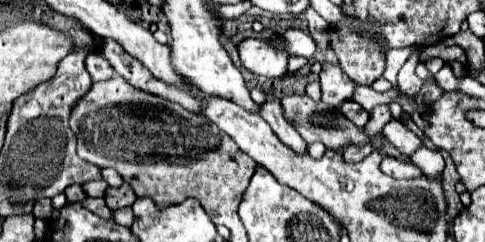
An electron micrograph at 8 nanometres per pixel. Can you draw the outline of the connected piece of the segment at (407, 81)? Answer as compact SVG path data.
M414 46L410 58L406 60L406 64L402 66L402 70L400 70L400 74L398 74L398 86L400 86L400 90L402 90L404 94L408 94L408 96L416 96L418 90L420 90L424 84L435 82L434 78L422 80L422 78L418 78L418 76L414 74L416 64L420 62L420 52L422 52L422 50Z

